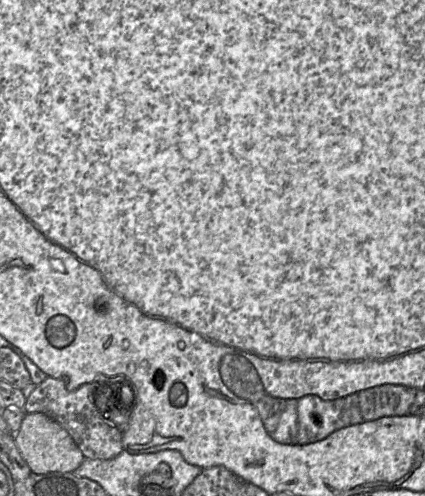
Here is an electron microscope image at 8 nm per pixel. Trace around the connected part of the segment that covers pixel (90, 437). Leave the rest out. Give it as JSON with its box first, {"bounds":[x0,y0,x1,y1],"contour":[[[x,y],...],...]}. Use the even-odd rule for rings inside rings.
{"bounds":[24,376,123,460],"contour":[[[47,376],[26,399],[24,410],[26,413],[42,413],[60,424],[85,458],[108,460],[123,451],[121,430],[102,415],[102,410],[110,411],[110,405],[97,394],[97,403],[95,398],[93,406],[93,384],[86,383],[75,390],[68,390],[62,380]]]}

